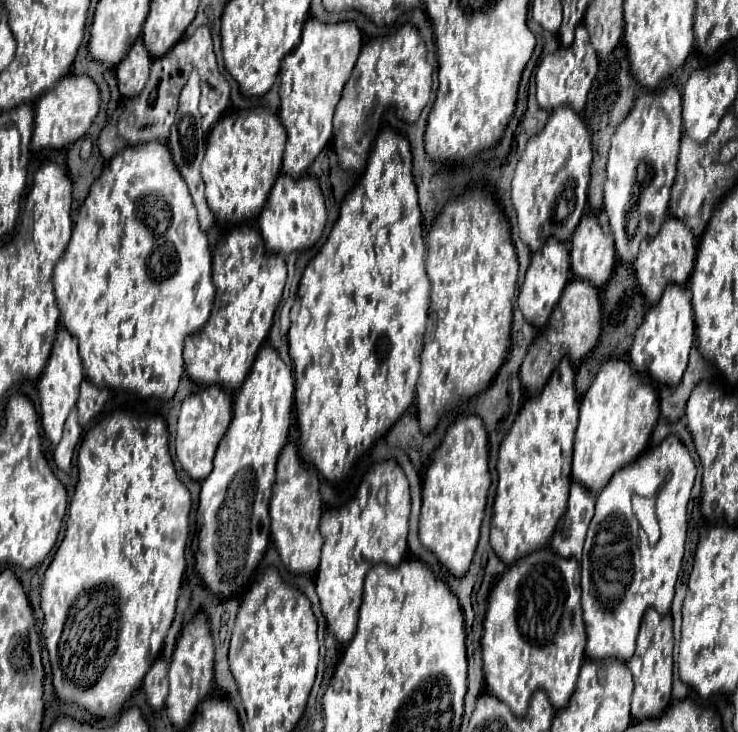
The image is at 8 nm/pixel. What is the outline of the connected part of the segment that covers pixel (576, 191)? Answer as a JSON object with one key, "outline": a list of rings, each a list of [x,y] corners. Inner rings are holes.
{"outline":[[[554,109],[546,127],[528,141],[512,179],[518,229],[530,251],[540,249],[552,235],[566,241],[574,233],[588,203],[590,163],[592,141],[586,123],[574,109]]]}

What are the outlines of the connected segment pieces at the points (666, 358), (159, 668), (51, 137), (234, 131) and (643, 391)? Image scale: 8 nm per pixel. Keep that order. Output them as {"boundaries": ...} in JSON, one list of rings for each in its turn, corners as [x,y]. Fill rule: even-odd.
{"boundaries":[[[[670,283],[664,289],[660,301],[648,309],[630,347],[630,361],[636,371],[648,373],[658,383],[678,385],[688,363],[690,347],[694,343],[694,317],[690,299],[692,297],[686,287]]],[[[158,657],[144,677],[144,691],[152,709],[160,709],[168,693],[168,659]]],[[[66,75],[62,81],[54,85],[54,89],[42,93],[36,103],[36,119],[34,119],[34,133],[32,133],[32,149],[60,149],[90,129],[96,113],[100,109],[100,91],[98,85],[88,75]]],[[[266,107],[230,111],[212,127],[202,161],[202,177],[208,205],[220,225],[244,223],[258,217],[280,173],[284,143],[286,129],[278,121],[278,113]]],[[[606,359],[580,401],[580,423],[574,436],[572,479],[586,485],[592,493],[600,493],[618,469],[632,463],[648,447],[658,415],[658,395],[652,381],[646,381],[646,377],[638,377],[638,373],[630,369],[630,363],[622,359]]]]}

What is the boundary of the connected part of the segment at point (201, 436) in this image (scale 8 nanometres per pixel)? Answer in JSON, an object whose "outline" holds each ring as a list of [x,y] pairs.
{"outline":[[[206,387],[200,393],[194,393],[182,401],[178,415],[178,435],[176,435],[176,457],[182,469],[194,479],[204,481],[210,475],[212,459],[218,449],[218,443],[226,435],[232,417],[232,399],[222,387]]]}

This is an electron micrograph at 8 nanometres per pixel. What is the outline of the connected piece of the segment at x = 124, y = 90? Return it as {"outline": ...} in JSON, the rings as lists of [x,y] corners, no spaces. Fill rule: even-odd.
{"outline":[[[136,39],[136,43],[126,53],[126,57],[116,67],[118,89],[124,97],[134,97],[144,89],[148,81],[150,63],[152,63],[152,57],[146,51],[142,39]]]}

